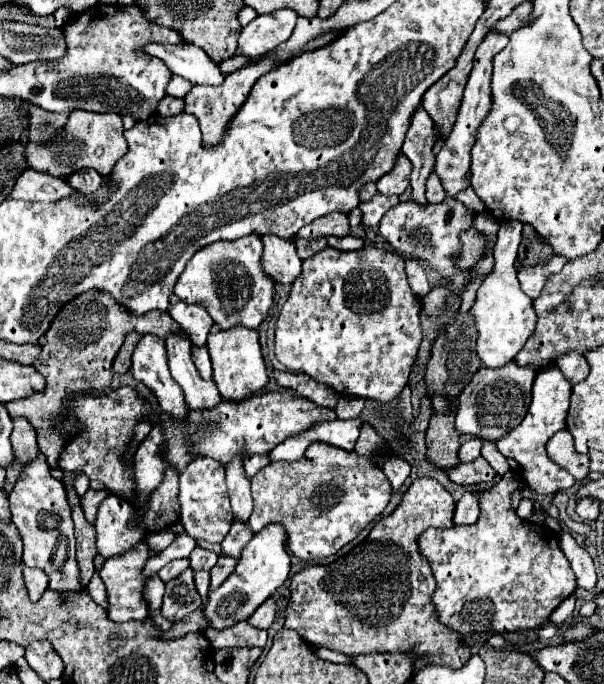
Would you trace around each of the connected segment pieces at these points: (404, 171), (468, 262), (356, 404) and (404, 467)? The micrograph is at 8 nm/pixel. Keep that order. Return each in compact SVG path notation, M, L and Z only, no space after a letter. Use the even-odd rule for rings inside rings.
M399 154L391 172L387 172L377 182L377 190L385 196L393 196L393 194L401 196L409 188L409 174L411 174L411 164L409 164L409 160L405 160L403 154Z
M475 228L461 232L461 256L457 256L457 268L461 270L473 268L479 256L483 254L483 248L485 248L485 238Z
M357 396L339 398L339 404L337 404L337 408L335 408L335 414L337 414L337 418L341 418L341 420L359 418L363 406L365 406L365 400L363 400L363 398L357 398Z
M391 456L383 462L383 472L385 476L389 478L391 482L391 488L393 490L399 490L401 484L407 480L409 472L411 472L411 466L403 460L403 458L397 458L397 456Z

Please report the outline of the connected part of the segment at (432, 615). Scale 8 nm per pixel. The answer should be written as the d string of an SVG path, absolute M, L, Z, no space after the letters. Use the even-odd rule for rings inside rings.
M433 478L415 480L409 492L403 496L399 508L391 516L377 522L365 542L361 542L347 556L335 560L329 566L309 566L303 568L299 574L295 574L295 578L291 580L291 600L287 606L285 626L295 630L305 642L327 646L347 656L413 650L419 654L415 668L419 668L425 660L441 662L451 668L463 666L471 656L471 648L465 644L459 632L445 628L437 620L437 612L431 602L431 596L435 592L435 578L431 574L429 562L417 550L417 536L421 532L425 532L431 526L433 528L453 526L453 508L455 500L437 480Z

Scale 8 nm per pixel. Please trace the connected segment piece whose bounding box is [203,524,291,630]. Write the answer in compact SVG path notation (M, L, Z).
M269 524L259 534L255 534L253 540L243 548L231 576L217 590L209 592L209 600L203 608L207 626L215 630L225 630L241 620L247 620L265 602L265 598L275 594L275 590L287 580L289 568L291 558L285 548L285 530L281 528L281 524Z

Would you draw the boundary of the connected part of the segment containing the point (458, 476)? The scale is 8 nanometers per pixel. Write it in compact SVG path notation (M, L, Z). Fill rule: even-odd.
M477 458L469 464L457 464L453 468L447 468L445 474L449 476L451 482L471 486L471 484L481 484L481 482L491 482L495 478L493 468L487 464L485 458Z

